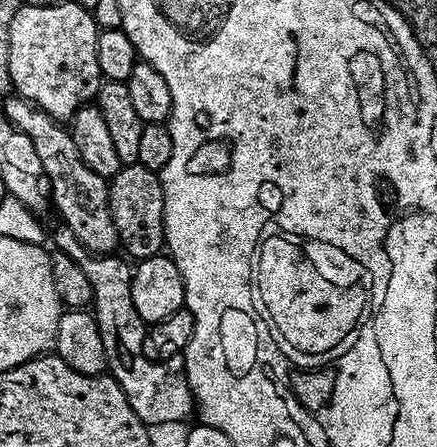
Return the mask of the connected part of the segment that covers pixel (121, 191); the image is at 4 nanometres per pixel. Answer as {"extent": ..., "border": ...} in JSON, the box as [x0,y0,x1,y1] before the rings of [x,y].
{"extent":[109,164,166,259],"border":[[[140,164],[123,165],[115,177],[109,178],[112,223],[116,223],[121,248],[127,249],[134,259],[157,257],[166,243],[164,227],[164,191],[159,174],[148,171]]]}

